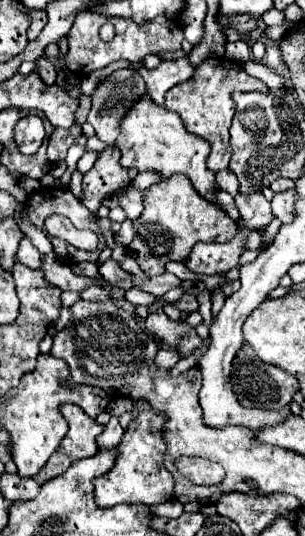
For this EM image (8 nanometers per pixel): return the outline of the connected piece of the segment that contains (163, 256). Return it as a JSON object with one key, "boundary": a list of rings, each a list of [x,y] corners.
{"boundary":[[[172,176],[146,190],[144,212],[134,220],[134,240],[128,246],[128,256],[138,262],[148,278],[154,278],[166,272],[164,266],[170,260],[184,262],[196,242],[230,242],[236,234],[238,226],[224,210],[198,196],[186,176]]]}

